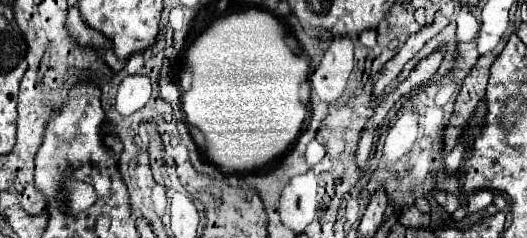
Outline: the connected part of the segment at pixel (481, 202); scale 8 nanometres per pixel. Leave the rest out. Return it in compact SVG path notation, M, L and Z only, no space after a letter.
M484 189L474 192L474 194L470 196L470 200L468 200L468 216L484 210L484 208L490 206L492 202L494 202L494 194L492 194L490 190Z

